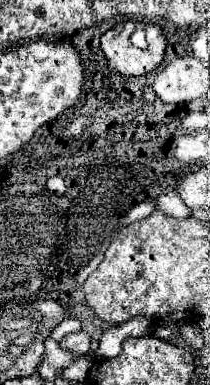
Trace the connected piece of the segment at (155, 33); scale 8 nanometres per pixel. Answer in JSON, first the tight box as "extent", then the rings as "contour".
{"extent":[101,22,167,76],"contour":[[[119,22],[101,38],[101,50],[109,62],[111,70],[117,70],[123,76],[141,76],[153,72],[165,54],[167,40],[159,24],[139,24],[139,22]]]}

